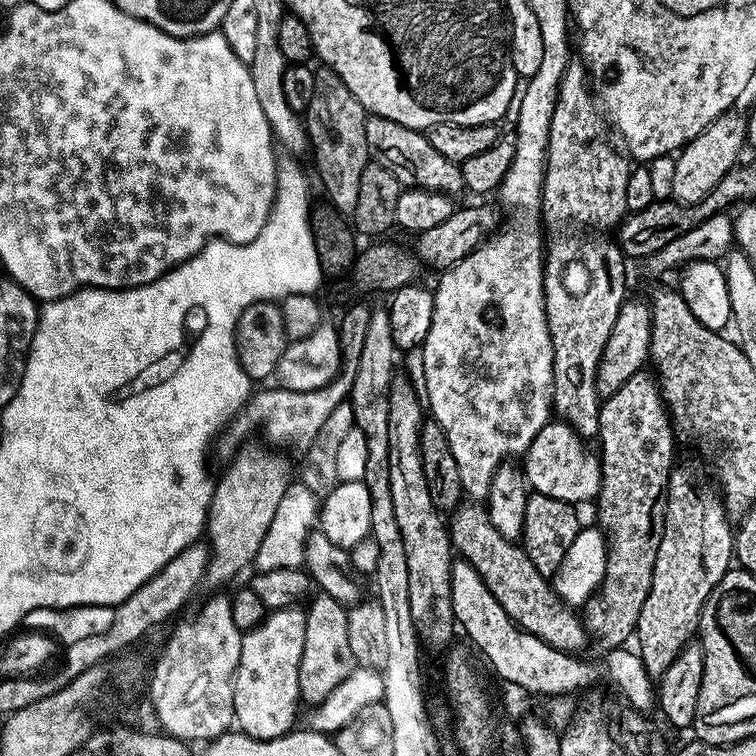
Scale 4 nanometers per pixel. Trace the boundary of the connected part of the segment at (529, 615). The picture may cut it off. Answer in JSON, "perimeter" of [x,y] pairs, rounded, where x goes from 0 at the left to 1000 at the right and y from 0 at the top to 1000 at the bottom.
{"perimeter":[[[610,665],[597,679],[595,708],[598,724],[606,731],[607,739],[619,743],[632,757],[648,786],[653,786],[653,791],[661,798],[664,807],[669,807],[683,829],[706,839],[741,862],[771,864],[771,857],[780,852],[780,843],[763,806],[747,799],[735,787],[729,771],[721,762],[712,759],[706,743],[701,743],[692,724],[667,713],[655,701],[644,676],[634,665]]]}

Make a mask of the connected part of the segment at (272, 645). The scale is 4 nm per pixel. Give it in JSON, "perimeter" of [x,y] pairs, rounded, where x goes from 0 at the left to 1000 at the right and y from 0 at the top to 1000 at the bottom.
{"perimeter":[[[401,803],[356,808],[341,828],[320,840],[320,865],[315,870],[310,913],[310,952],[316,967],[337,979],[361,979],[388,967],[392,935],[398,935],[394,881],[399,854],[405,854],[406,808]]]}

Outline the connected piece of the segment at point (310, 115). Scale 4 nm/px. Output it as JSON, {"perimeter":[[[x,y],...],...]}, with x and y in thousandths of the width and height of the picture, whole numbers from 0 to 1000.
{"perimeter":[[[431,89],[418,95],[415,128],[402,149],[411,200],[437,262],[435,271],[454,286],[463,286],[474,267],[479,228],[488,217],[483,161],[487,151],[467,124],[458,119],[451,104]]]}

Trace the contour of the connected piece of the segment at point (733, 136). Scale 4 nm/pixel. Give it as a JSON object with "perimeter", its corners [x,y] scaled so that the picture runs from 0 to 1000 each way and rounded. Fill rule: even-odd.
{"perimeter":[[[964,146],[950,155],[929,177],[911,185],[903,196],[898,197],[893,208],[892,246],[888,263],[902,270],[922,270],[950,246],[950,241],[966,224],[975,221],[980,210],[979,200],[987,196],[988,157],[979,153],[974,146]],[[975,210],[975,212],[974,212]]]}

